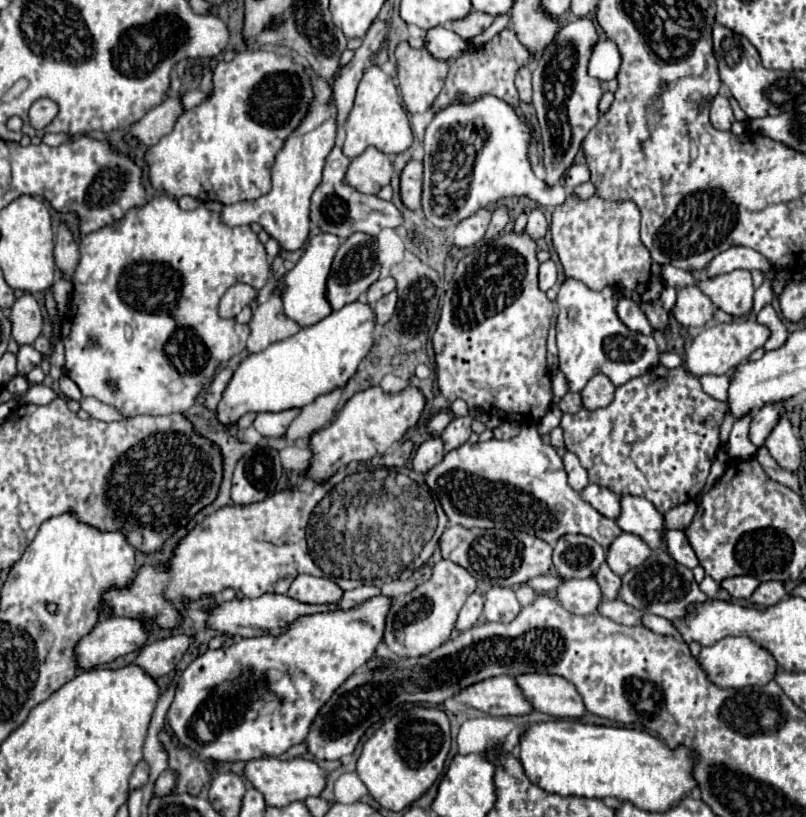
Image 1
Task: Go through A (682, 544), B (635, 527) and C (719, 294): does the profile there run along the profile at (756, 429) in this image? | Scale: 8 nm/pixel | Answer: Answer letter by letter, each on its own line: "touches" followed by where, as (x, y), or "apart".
A: apart
B: apart
C: apart

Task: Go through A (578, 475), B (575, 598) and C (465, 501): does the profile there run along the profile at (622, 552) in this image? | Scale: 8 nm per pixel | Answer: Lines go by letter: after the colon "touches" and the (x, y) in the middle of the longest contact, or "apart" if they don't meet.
A: apart
B: apart
C: touches (613, 541)

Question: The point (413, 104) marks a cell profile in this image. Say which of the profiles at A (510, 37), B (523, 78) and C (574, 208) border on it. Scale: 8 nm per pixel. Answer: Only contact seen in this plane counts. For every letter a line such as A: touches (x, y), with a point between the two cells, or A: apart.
A: touches (443, 84)
B: apart
C: apart

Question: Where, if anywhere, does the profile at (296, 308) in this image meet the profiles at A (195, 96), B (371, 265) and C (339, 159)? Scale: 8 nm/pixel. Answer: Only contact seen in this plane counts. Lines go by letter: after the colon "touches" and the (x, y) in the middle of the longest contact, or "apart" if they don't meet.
A: apart
B: touches (327, 278)
C: touches (332, 234)

